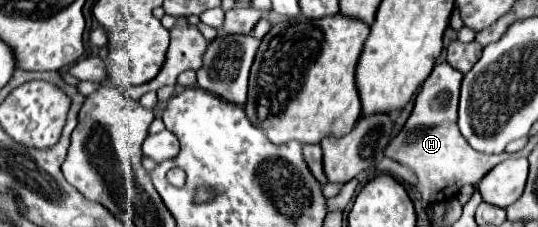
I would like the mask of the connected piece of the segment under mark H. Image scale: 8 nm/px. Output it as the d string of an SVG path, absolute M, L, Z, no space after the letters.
M447 62L437 64L429 78L423 82L421 92L415 98L415 108L405 122L403 130L389 142L385 148L387 158L411 168L417 176L415 188L419 190L425 202L441 202L451 200L457 196L459 188L465 184L479 184L481 178L497 163L505 158L505 153L494 158L475 152L467 140L461 136L457 128L457 102L459 102L459 88L461 88L463 74L451 68Z

